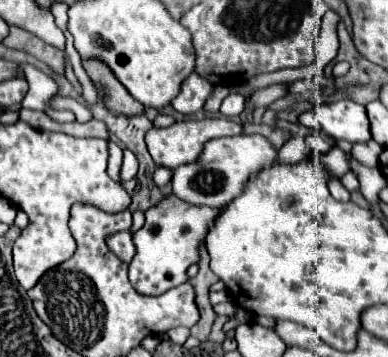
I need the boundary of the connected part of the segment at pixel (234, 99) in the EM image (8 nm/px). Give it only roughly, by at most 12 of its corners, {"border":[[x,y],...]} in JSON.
{"border":[[230,94],[222,100],[224,116],[238,116],[244,110],[244,98]]}

